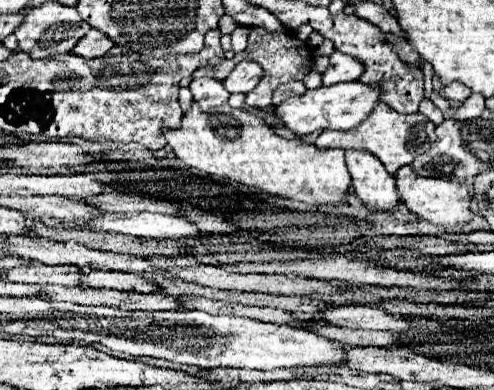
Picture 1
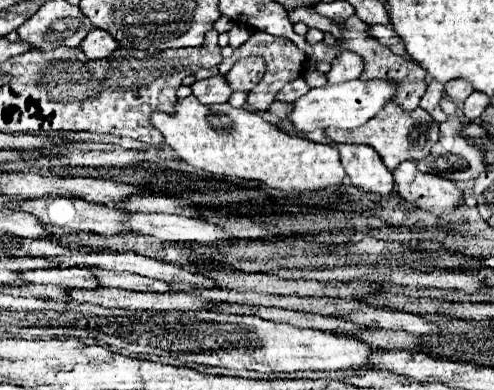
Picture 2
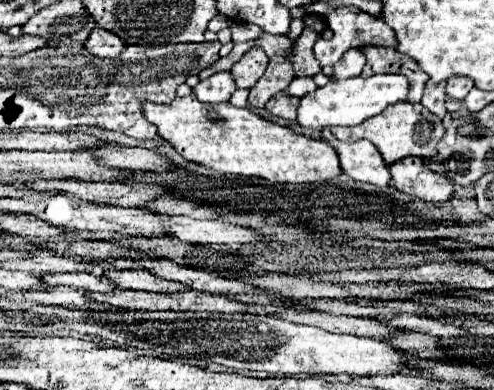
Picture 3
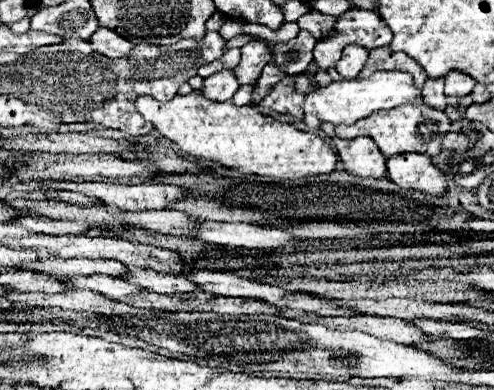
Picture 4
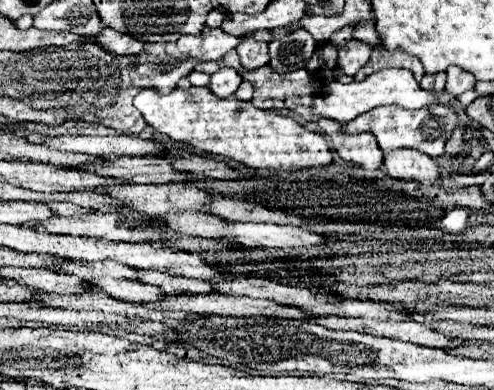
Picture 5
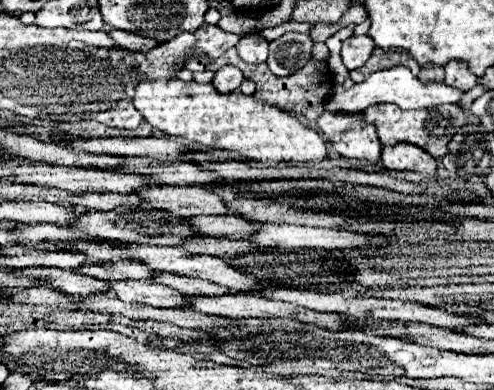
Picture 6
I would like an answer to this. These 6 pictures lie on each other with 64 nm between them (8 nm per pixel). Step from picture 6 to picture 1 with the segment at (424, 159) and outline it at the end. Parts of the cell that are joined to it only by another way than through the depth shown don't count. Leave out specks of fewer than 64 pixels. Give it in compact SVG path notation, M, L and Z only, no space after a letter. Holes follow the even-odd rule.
M404 166L396 172L396 188L402 198L402 202L408 206L408 210L416 212L420 218L442 226L442 228L452 228L458 224L466 224L472 218L470 212L470 194L464 184L442 180L442 178L424 178L416 176L412 166Z

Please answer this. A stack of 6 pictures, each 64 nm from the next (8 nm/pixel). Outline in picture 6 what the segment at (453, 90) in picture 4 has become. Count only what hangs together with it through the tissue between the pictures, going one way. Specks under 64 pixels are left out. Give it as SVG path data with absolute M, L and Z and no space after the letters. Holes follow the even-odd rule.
M450 60L448 64L444 64L444 72L446 72L446 84L462 88L462 90L470 90L478 84L478 76L472 74L472 70L468 70L468 64L464 64L462 60Z

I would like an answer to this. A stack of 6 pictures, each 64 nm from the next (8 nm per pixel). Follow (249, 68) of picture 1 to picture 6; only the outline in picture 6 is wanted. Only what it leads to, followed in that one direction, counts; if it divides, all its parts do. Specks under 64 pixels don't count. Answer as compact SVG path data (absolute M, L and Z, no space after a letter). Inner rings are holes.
M248 32L236 44L236 50L244 62L260 64L268 58L268 42L258 32Z

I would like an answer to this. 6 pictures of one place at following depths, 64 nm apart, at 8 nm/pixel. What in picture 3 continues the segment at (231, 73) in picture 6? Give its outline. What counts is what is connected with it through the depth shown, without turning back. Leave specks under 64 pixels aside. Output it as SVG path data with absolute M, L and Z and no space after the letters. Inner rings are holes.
M216 72L210 78L200 80L200 84L194 88L194 94L202 102L228 102L234 90L236 90L236 84L230 72Z

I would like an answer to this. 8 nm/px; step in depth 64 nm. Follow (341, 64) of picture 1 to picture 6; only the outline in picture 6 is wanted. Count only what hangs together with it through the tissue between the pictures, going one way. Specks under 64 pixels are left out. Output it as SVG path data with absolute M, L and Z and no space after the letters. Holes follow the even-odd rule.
M350 36L344 44L342 44L342 62L348 70L360 68L372 54L374 50L374 40L370 36Z

